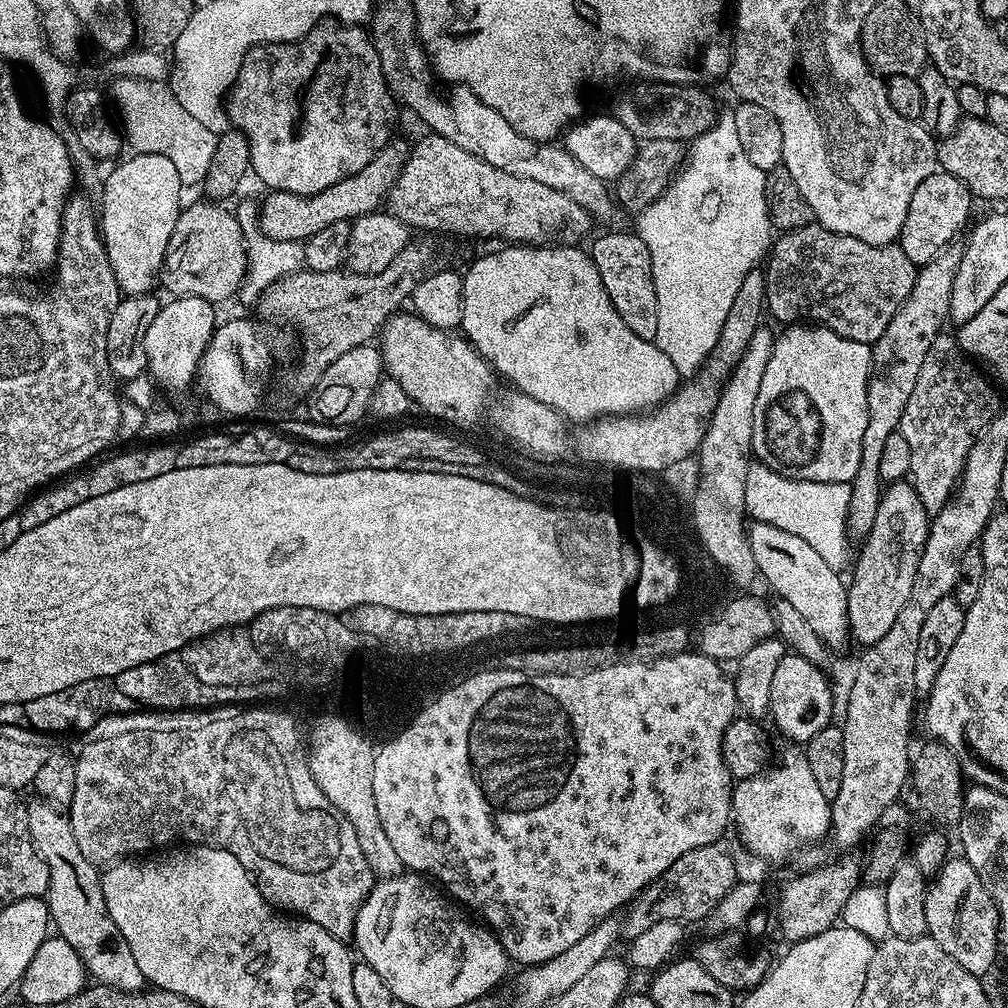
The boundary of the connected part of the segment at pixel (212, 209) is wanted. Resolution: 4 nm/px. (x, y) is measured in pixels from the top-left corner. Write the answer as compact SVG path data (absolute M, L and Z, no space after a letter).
M203 202L204 204L192 204L181 211L178 222L176 223L176 232L172 236L170 245L170 255L166 261L166 284L172 291L173 297L177 296L197 296L203 300L219 302L219 300L228 300L245 285L248 275L248 247L246 235L235 215L231 211L227 212L227 207L217 206L212 202Z

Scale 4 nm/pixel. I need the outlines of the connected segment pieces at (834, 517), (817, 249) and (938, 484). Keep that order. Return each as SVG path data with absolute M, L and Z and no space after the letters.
M775 475L767 498L766 504L760 508L759 523L773 524L790 534L798 534L798 538L810 542L818 554L829 558L850 552L843 536L844 512L850 502L848 488L786 484L786 479L782 482L779 475Z
M818 222L807 224L805 228L799 228L798 230L780 232L775 237L770 249L770 255L766 260L767 264L766 308L770 316L773 316L776 320L781 320L781 325L792 326L797 322L811 322L813 325L829 328L834 334L838 334L842 338L850 338L854 342L862 342L869 346L875 344L878 338L882 338L886 326L890 326L890 318L894 318L894 314L898 314L902 302L906 302L910 290L914 290L914 278L918 271L918 266L914 262L910 262L910 258L906 258L906 250L902 250L899 243L871 244L870 242L862 242L862 238L850 238L846 234L832 232L829 228L823 228Z
M941 334L926 350L926 362L918 370L918 382L906 410L902 410L899 432L910 446L910 482L929 514L948 503L964 469L964 459L977 436L998 411L992 388L980 377L977 365L961 350L955 335Z

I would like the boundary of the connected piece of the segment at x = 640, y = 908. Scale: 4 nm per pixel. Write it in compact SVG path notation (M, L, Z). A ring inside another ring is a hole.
M719 843L707 844L682 854L678 862L671 864L658 879L652 881L633 901L628 924L626 920L622 928L623 935L628 938L641 936L646 930L650 930L650 926L667 920L707 921L719 903L726 898L726 894L730 894L738 883L736 864L732 861L731 854L720 847Z

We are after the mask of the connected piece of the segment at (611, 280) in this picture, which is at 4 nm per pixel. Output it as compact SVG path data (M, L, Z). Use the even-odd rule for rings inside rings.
M608 230L605 236L600 236L593 242L592 248L590 247L590 255L593 262L598 266L598 272L602 278L602 284L606 286L606 292L610 294L610 300L614 302L614 308L618 310L618 314L622 314L622 322L626 322L626 326L630 326L630 330L634 330L634 334L638 334L638 338L646 338L650 341L655 341L658 334L658 294L656 293L656 282L654 274L652 273L652 255L646 246L646 242L640 236L639 231L632 230L632 232L612 232L616 230Z

